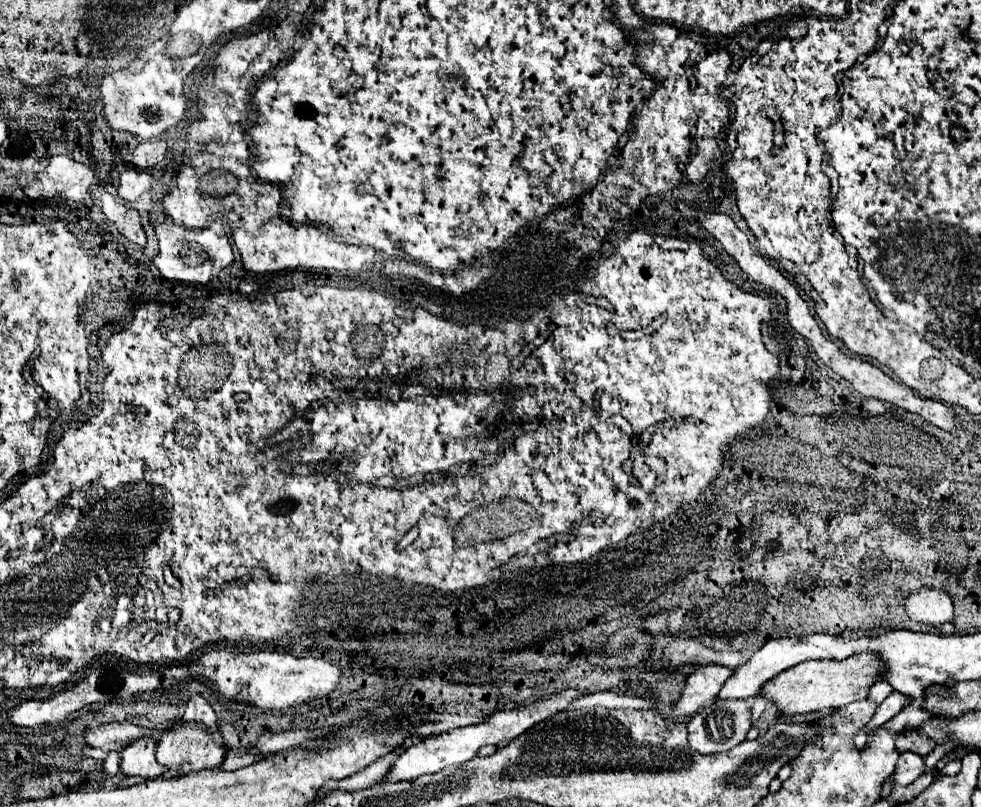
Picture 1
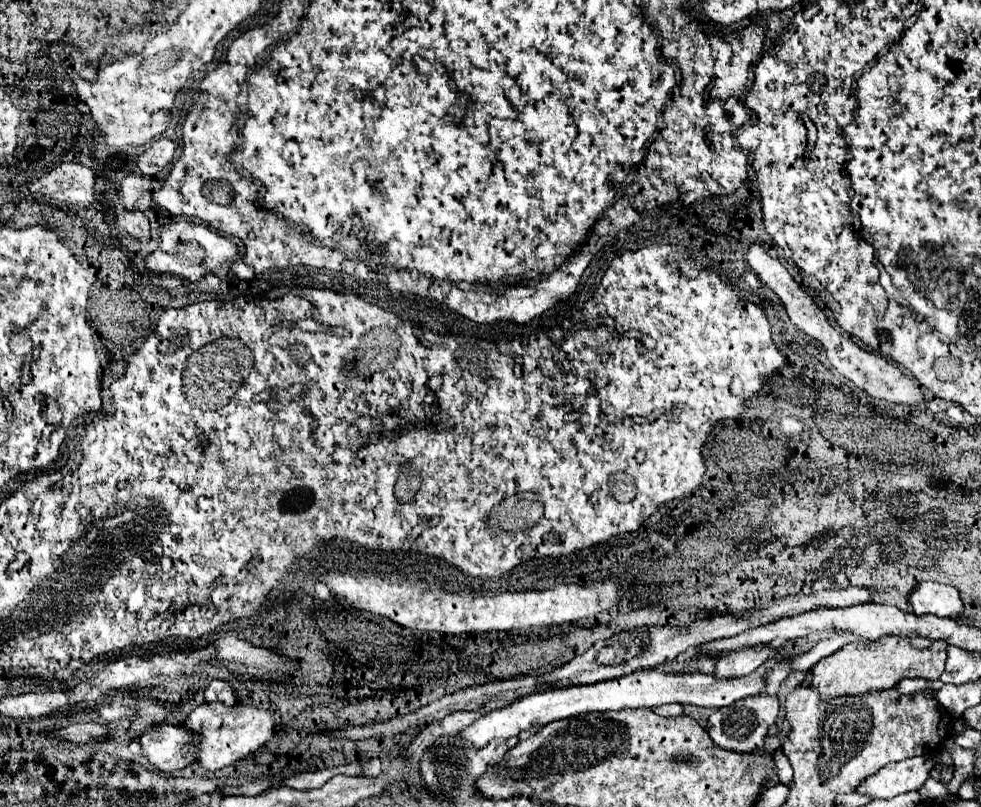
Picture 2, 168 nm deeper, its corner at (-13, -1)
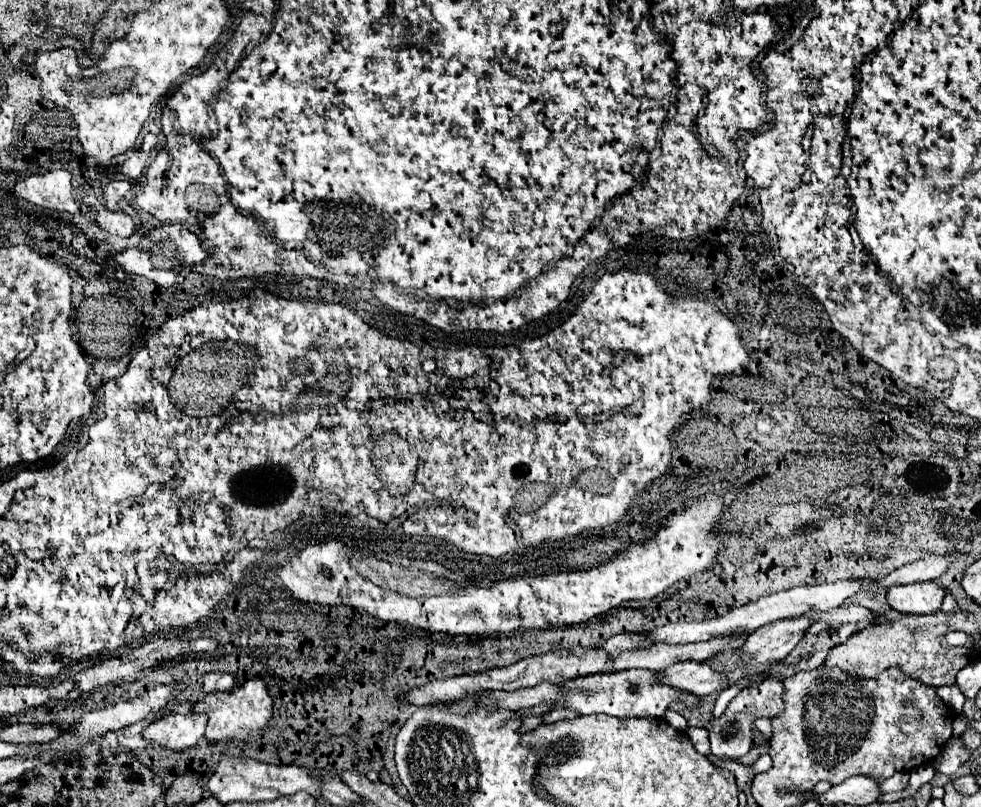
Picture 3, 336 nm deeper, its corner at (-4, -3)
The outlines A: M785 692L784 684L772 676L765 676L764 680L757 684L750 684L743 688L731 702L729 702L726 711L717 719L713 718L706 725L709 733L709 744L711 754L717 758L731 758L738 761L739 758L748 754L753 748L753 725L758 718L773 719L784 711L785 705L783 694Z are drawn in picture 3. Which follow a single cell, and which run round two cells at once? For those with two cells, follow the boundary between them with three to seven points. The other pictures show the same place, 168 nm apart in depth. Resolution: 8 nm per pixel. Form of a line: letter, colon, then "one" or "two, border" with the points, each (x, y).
A: one

